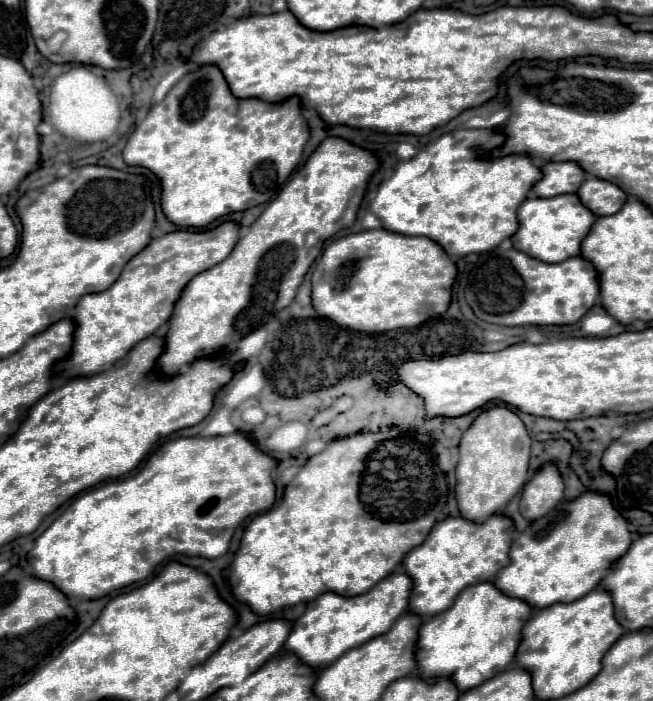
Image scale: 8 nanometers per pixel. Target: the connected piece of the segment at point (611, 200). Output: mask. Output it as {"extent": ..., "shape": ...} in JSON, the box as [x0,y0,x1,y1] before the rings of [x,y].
{"extent":[578,177,626,217],"shape":[[[588,177],[584,185],[580,185],[578,197],[582,205],[588,207],[596,217],[612,215],[626,203],[626,193],[618,185],[596,177]]]}

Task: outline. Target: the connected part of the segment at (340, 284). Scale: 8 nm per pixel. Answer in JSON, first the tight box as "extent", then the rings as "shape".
{"extent":[312,229,456,331],"shape":[[[386,229],[360,231],[334,239],[316,259],[312,305],[318,315],[354,331],[412,329],[448,309],[454,277],[456,265],[428,237],[408,237]]]}

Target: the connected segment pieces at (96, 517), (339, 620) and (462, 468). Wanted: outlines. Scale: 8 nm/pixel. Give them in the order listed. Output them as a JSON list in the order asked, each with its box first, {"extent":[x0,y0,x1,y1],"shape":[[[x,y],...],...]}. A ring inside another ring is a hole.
[{"extent":[28,433,276,599],"shape":[[[232,433],[232,435],[226,435],[226,437],[180,437],[180,439],[172,439],[168,443],[164,443],[158,451],[154,451],[150,455],[150,459],[146,461],[146,465],[126,477],[126,479],[118,479],[118,481],[108,481],[100,487],[94,487],[82,495],[78,495],[70,505],[68,509],[34,541],[34,547],[30,549],[28,553],[28,559],[30,559],[30,565],[34,569],[34,577],[36,579],[42,579],[42,581],[48,581],[52,583],[56,589],[60,589],[68,599],[72,597],[84,597],[84,599],[102,599],[104,595],[108,595],[110,591],[116,591],[116,589],[122,589],[122,587],[128,587],[132,583],[138,583],[138,581],[144,581],[146,577],[152,575],[152,571],[162,563],[166,561],[168,557],[172,555],[188,555],[188,557],[206,557],[206,559],[216,559],[216,557],[222,557],[226,551],[228,551],[228,545],[230,545],[230,539],[236,531],[236,527],[250,515],[256,515],[264,509],[268,509],[274,499],[276,499],[276,485],[272,481],[272,471],[276,469],[276,461],[262,453],[246,435],[242,433]]]},{"extent":[284,573,412,671],"shape":[[[394,573],[374,585],[368,593],[356,597],[340,597],[336,593],[324,593],[310,601],[306,611],[294,621],[294,627],[284,643],[284,651],[296,655],[304,665],[320,671],[332,665],[346,651],[364,645],[372,637],[384,635],[394,621],[408,609],[412,581],[406,573]]]},{"extent":[456,407,530,521],"shape":[[[490,407],[480,413],[460,439],[460,461],[456,467],[456,503],[468,521],[486,521],[502,513],[508,501],[524,487],[530,459],[530,435],[516,413],[506,407]]]}]

